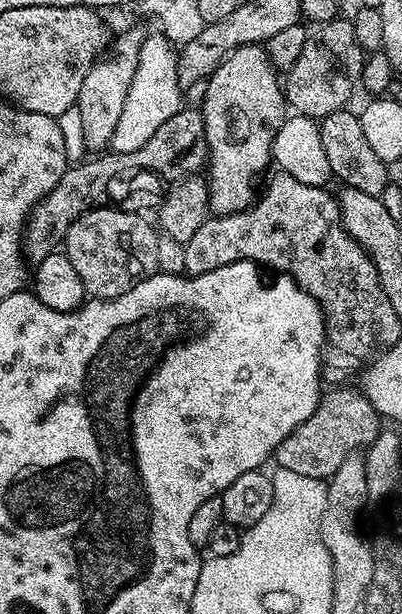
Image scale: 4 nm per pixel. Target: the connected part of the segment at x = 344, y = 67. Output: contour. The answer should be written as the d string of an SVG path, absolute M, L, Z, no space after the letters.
M337 18L307 33L302 52L283 81L284 98L293 113L313 118L323 118L341 111L352 96L352 87L357 87L358 78L363 72L366 53L363 46L354 38L351 19Z

